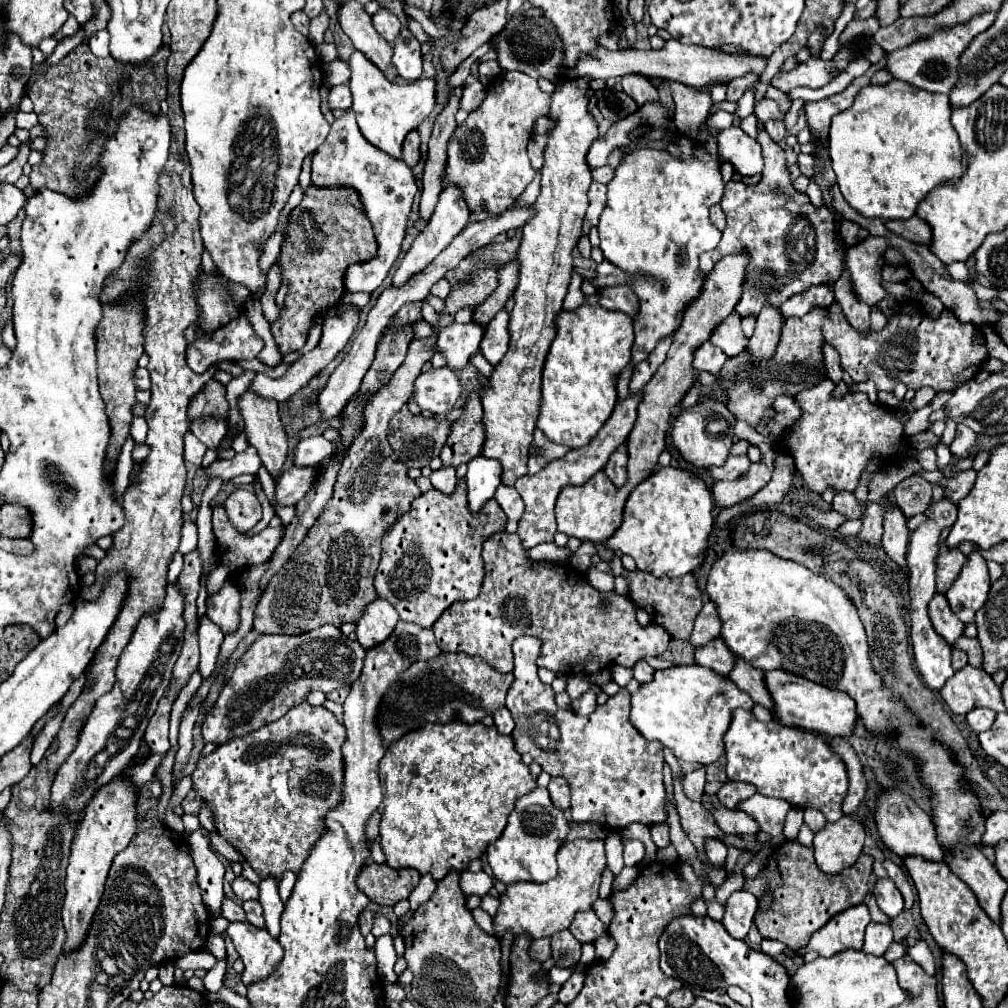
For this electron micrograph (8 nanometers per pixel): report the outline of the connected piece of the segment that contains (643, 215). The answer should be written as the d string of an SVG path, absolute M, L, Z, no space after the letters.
M756 81L738 101L738 109L734 113L716 111L710 115L710 137L704 143L696 143L694 139L686 139L684 135L674 141L674 145L680 149L680 157L674 157L666 149L634 149L626 153L616 167L616 173L612 181L608 183L608 205L604 207L598 223L600 231L600 249L606 259L610 259L614 265L624 269L626 273L636 275L634 283L630 283L632 291L640 299L640 313L634 317L634 345L632 345L632 363L634 367L644 361L650 351L656 347L656 343L670 335L676 329L676 313L690 305L700 289L704 277L698 273L698 255L702 251L714 249L720 241L720 231L710 223L708 209L716 205L724 191L724 181L720 175L720 155L716 145L718 131L728 129L734 119L744 119L754 109L754 95L760 81Z

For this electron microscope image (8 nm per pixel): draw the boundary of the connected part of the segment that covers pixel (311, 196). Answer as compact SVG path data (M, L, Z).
M308 185L300 207L290 213L288 235L276 259L282 281L288 283L288 293L278 319L272 323L272 335L284 355L302 349L314 321L342 301L346 269L354 263L370 261L376 253L376 235L358 191L348 185Z

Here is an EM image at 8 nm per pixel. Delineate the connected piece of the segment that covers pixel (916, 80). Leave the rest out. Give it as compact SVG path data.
M986 13L974 17L970 23L964 23L962 27L942 29L934 33L928 39L920 39L918 43L912 43L910 47L904 47L900 51L894 51L888 55L886 69L894 79L906 81L914 87L936 91L936 93L950 93L958 79L958 57L968 47L968 43L982 31L986 31L996 19L996 13Z

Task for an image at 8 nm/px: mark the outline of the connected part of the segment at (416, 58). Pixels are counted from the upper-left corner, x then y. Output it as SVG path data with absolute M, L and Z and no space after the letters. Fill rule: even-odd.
M402 27L394 41L392 63L402 79L420 79L422 75L422 51L420 41L412 35L408 27Z

